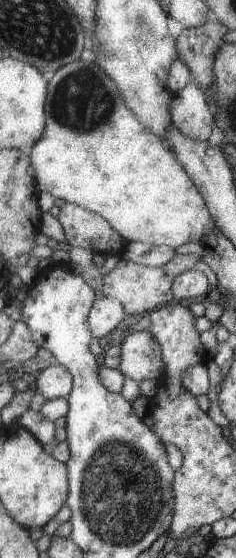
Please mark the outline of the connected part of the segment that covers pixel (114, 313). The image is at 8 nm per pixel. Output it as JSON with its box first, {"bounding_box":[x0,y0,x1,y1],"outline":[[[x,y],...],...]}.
{"bounding_box":[89,296,126,339],"outline":[[[107,296],[96,300],[89,316],[92,334],[98,339],[108,338],[126,314],[124,305],[119,300]]]}

